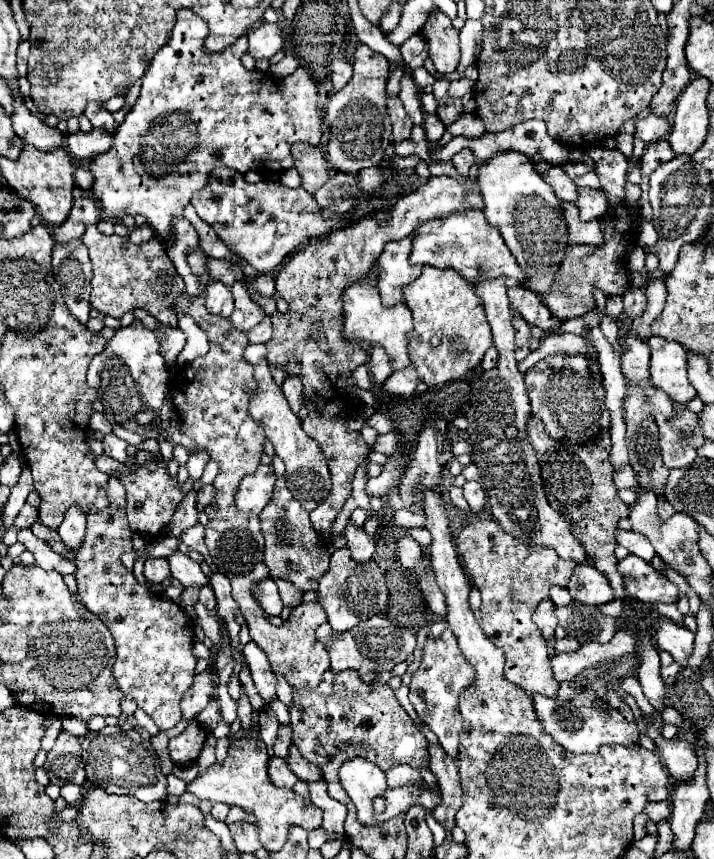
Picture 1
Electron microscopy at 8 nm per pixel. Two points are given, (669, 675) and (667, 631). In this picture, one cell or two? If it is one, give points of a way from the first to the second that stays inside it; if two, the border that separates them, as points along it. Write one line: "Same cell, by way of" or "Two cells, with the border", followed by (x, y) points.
Two cells, with the border (659, 651), (669, 652), (674, 657), (674, 660), (676, 660), (676, 662), (679, 662), (684, 668)

